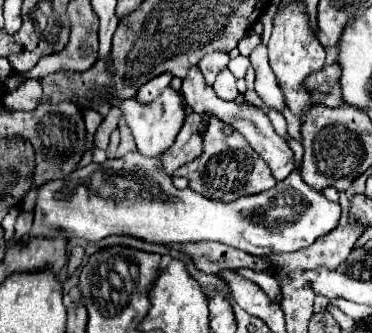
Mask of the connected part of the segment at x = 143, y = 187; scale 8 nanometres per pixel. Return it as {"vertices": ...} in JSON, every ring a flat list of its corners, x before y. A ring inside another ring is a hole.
{"vertices":[[132,150,126,156,116,158,116,160,106,160,104,164,90,162,88,166,70,174,68,178,44,182,38,188,38,200,34,206,34,226,28,232,28,236,50,236,50,234,54,234,54,230,58,230,60,236,84,238,84,240,92,240,92,242,98,242,98,240,102,240,106,236,114,236,114,234,130,234,130,236,144,238,148,242,164,242,164,244,216,240,216,242,234,246,238,250,244,250,248,254,260,256,260,254,292,252,292,250,306,248,316,238,332,232,338,226,338,218,340,218,340,204,326,200,322,192,316,192,314,188,310,188,300,178,300,168,296,168,294,174,290,174,286,180,278,182,274,188,270,188,266,192,238,198,238,200,226,204,226,202,216,202,216,200,198,196,198,192,192,192,190,188,178,190,172,182,172,176,166,176,166,172,162,172,160,156,150,158,150,156,142,156,138,150],[280,192,286,202,300,202,300,208,294,208,294,212,296,212,294,220,282,218,282,222,272,226,266,222,264,214,272,206,274,196,278,196],[250,216,254,216,256,222,252,222]]}

